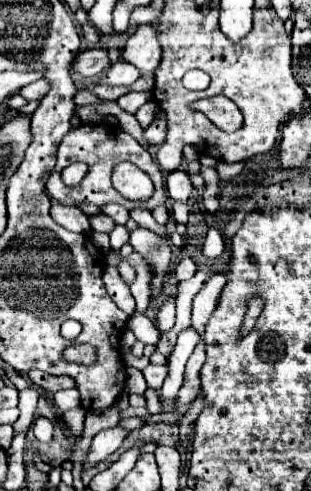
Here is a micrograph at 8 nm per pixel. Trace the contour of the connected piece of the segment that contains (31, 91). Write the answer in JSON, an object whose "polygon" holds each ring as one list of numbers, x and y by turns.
{"polygon":[[39,79,39,81,35,81,35,83,27,85,27,87,23,87,23,89,21,89,21,95,23,95,27,101,33,101,33,99,41,101,41,99,47,95,49,87,51,87,51,85,49,85,47,79]]}

